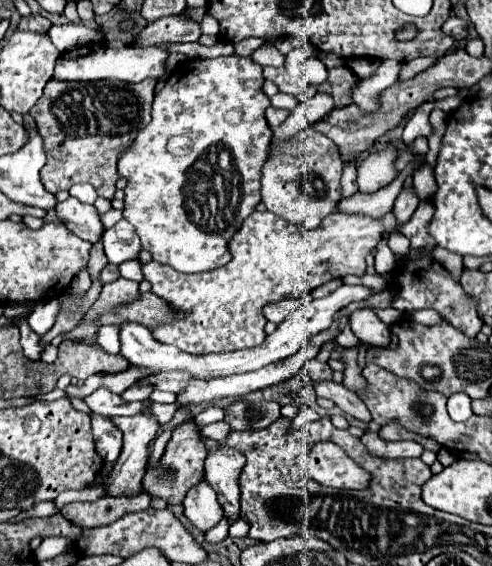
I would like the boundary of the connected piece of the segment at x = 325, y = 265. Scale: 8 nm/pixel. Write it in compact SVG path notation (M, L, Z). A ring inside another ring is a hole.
M334 209L316 229L304 229L298 227L280 215L274 215L272 211L254 211L240 227L240 231L230 241L230 253L232 261L220 269L206 271L204 275L178 275L170 265L162 265L156 261L150 261L142 265L146 281L152 283L152 293L166 299L174 309L188 311L190 315L184 321L174 321L156 327L152 333L158 341L176 345L180 351L186 353L226 353L226 351L238 351L238 349L250 349L260 345L266 339L264 325L266 319L262 315L262 303L258 303L258 311L254 311L254 303L250 299L290 299L290 297L302 297L308 291L314 291L322 283L328 283L332 279L340 279L344 275L364 275L366 269L366 257L372 249L380 243L380 239L388 233L392 233L398 227L394 213L386 213L380 219L368 217L368 215L356 215L356 213L342 213L340 209ZM242 299L246 299L246 327L242 327Z

